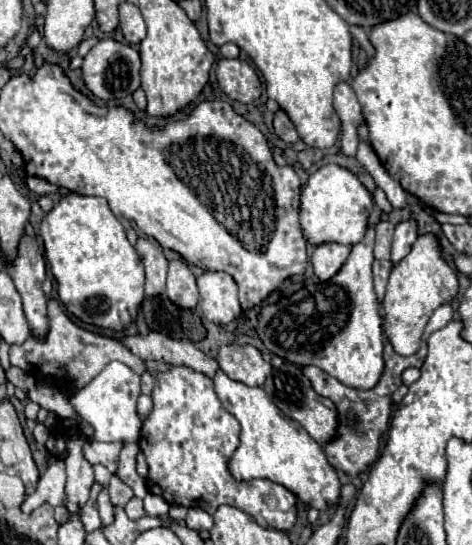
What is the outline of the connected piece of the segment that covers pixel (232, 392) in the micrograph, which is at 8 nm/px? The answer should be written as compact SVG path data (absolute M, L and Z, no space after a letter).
M223 370L215 372L213 382L219 402L241 424L241 442L229 460L229 472L235 480L267 478L271 482L283 484L293 494L297 494L301 502L317 510L325 510L329 504L339 500L341 482L337 472L327 462L323 448L307 434L299 422L295 424L291 418L285 418L263 392L263 388L245 386L243 382L231 380Z

